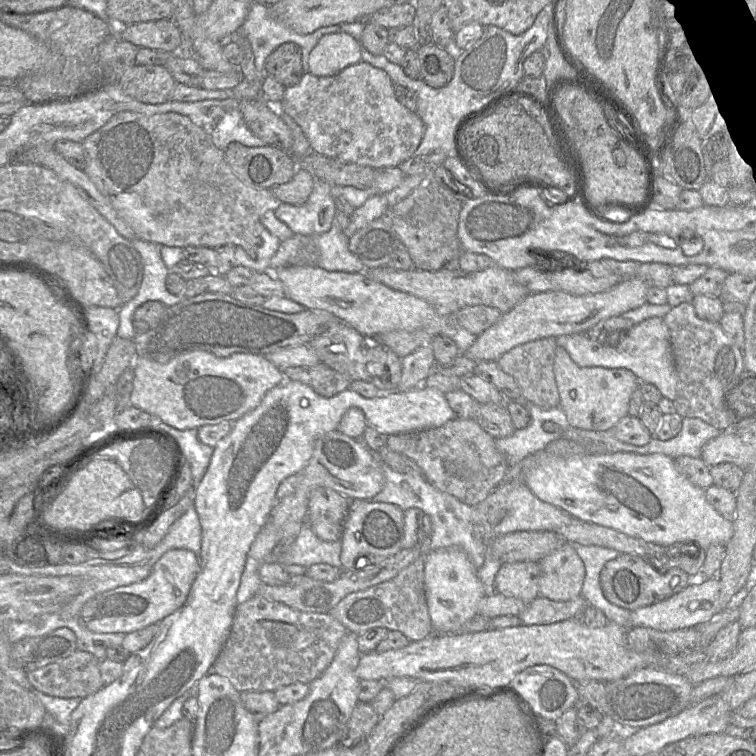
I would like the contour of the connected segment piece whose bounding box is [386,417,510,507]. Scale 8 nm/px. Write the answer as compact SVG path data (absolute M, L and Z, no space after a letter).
M455 417L437 428L388 435L386 446L413 460L435 488L471 507L482 502L510 468L497 450L495 439L473 419Z

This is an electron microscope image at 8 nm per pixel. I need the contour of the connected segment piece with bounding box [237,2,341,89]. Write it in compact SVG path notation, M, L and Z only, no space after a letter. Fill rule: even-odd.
M253 2L251 4L250 10L244 23L242 24L241 28L237 31L237 33L241 33L241 35L244 35L251 45L255 59L256 71L261 76L261 89L262 89L263 80L267 75L265 71L265 61L267 57L270 55L270 53L273 52L279 45L286 42L292 42L300 47L303 69L305 74L308 73L309 55L313 50L313 48L318 43L319 39L325 34L338 33L340 31L341 31L340 25L331 25L318 28L317 30L309 34L299 34L294 30L292 30L289 26L285 25L280 20L272 17L272 13L271 10L269 9L269 6Z

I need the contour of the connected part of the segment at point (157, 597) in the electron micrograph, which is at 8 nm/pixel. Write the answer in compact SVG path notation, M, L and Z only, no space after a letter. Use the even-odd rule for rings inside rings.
M171 549L155 563L143 581L98 594L85 603L81 619L95 633L131 633L162 619L182 607L200 571L197 555L186 549Z

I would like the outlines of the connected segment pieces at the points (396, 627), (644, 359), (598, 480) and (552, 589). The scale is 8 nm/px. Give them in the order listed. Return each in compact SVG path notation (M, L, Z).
M421 554L413 563L404 568L393 579L377 584L365 590L344 597L328 613L336 618L348 632L360 635L372 628L384 627L390 631L403 633L410 642L419 641L433 633L433 626L428 612L424 587L424 568L426 555Z
M653 317L635 324L615 346L592 340L585 333L560 336L556 339L557 347L563 347L580 367L626 368L632 371L640 382L657 387L663 397L673 402L676 399L678 375L669 329L663 318Z
M618 452L557 457L534 468L526 477L524 485L543 502L560 508L576 519L662 546L693 542L707 550L711 545L727 545L734 533L733 522L720 515L707 501L705 489L681 475L676 470L675 459L664 454Z
M564 543L538 563L539 596L553 601L568 601L581 595L586 571L573 544Z

